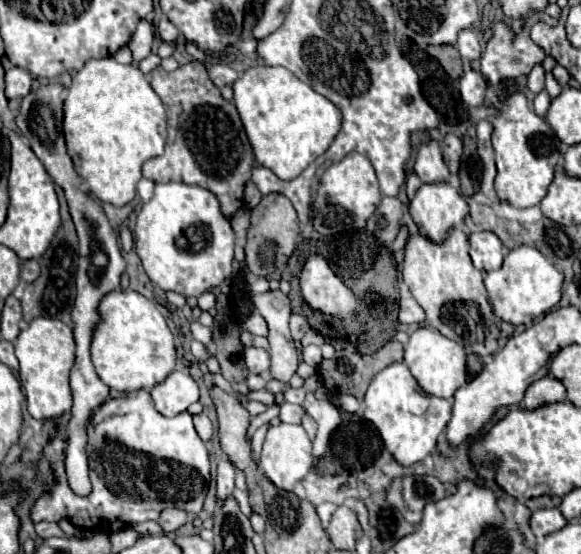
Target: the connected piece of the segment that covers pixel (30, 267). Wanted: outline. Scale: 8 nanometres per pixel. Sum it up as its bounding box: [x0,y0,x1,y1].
[20,260,40,282]

